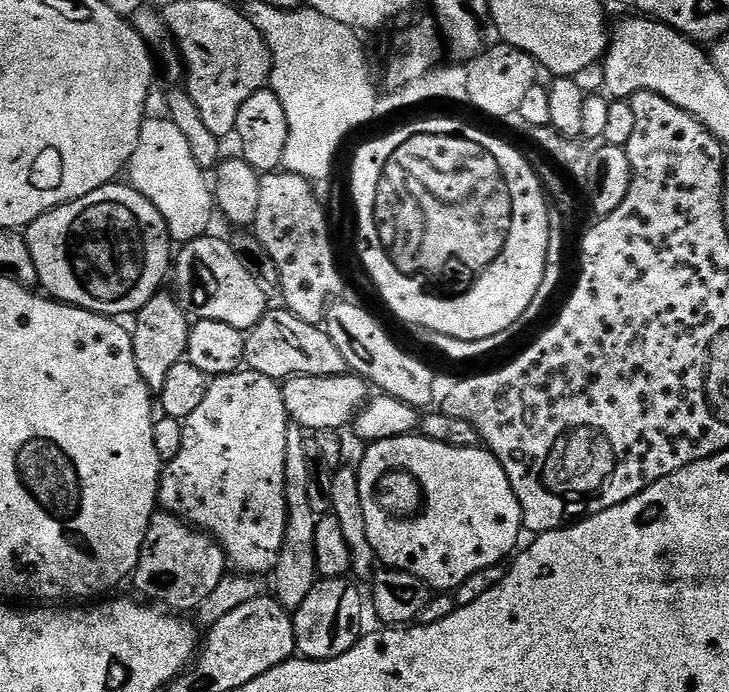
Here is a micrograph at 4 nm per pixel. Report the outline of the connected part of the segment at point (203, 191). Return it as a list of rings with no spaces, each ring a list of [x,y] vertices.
[[[169,118],[145,119],[138,134],[138,146],[128,160],[127,183],[132,185],[142,198],[146,198],[162,214],[168,227],[168,235],[177,245],[183,246],[209,231],[214,216],[214,192],[204,180],[200,180],[202,169],[194,160],[193,151],[186,136]]]

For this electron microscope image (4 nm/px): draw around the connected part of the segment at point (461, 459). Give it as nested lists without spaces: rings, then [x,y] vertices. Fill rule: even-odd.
[[[419,434],[392,437],[389,440],[369,443],[364,450],[364,457],[361,458],[360,464],[358,463],[360,474],[358,494],[362,498],[362,514],[366,514],[368,541],[376,551],[376,557],[381,565],[398,572],[414,574],[414,578],[426,582],[429,589],[448,594],[458,586],[462,586],[462,582],[466,582],[466,578],[470,578],[470,574],[478,574],[478,570],[497,567],[501,562],[509,559],[507,556],[515,550],[516,543],[520,540],[524,519],[522,518],[522,510],[518,506],[518,498],[510,486],[510,478],[506,478],[506,470],[502,470],[502,466],[492,457],[491,452],[483,447],[459,448],[458,446],[446,446],[442,442],[434,442],[430,438]]]

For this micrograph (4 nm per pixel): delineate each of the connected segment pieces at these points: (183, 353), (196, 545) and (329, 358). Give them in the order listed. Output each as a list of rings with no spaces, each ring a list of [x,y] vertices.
[[[157,294],[135,313],[136,328],[131,329],[132,345],[134,346],[134,362],[138,362],[138,374],[146,382],[146,386],[158,394],[162,386],[166,386],[166,374],[174,370],[176,364],[181,363],[188,354],[189,317],[180,307],[175,295]]]
[[[163,510],[157,511],[146,530],[146,538],[134,573],[136,588],[141,592],[139,595],[145,601],[155,602],[176,614],[188,614],[184,612],[190,611],[191,608],[192,611],[199,609],[200,604],[206,602],[206,598],[210,598],[210,594],[217,588],[218,582],[224,580],[225,575],[226,557],[224,552],[208,533],[193,528],[191,524],[185,524],[183,520]]]
[[[269,310],[261,320],[248,329],[244,338],[244,364],[251,371],[266,374],[266,378],[283,382],[290,376],[342,376],[349,371],[346,358],[338,346],[330,342],[323,327],[302,322],[287,310]]]

